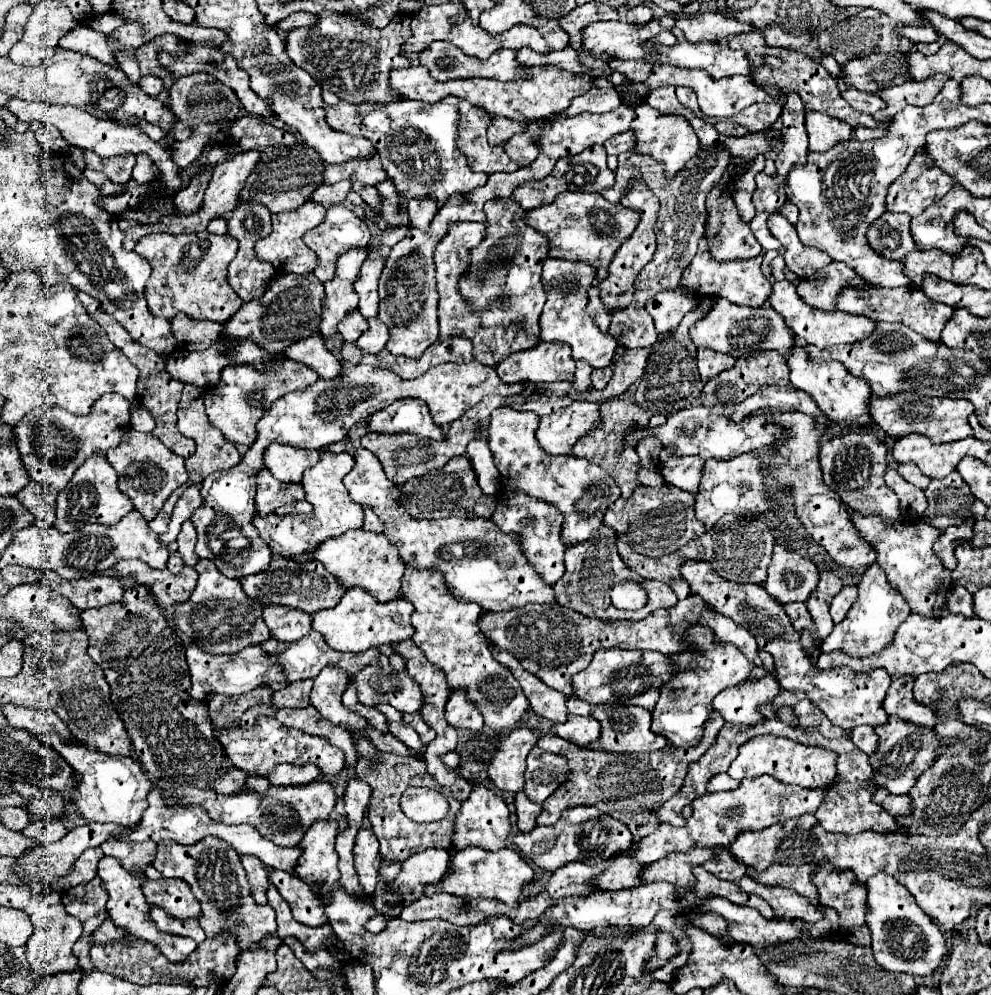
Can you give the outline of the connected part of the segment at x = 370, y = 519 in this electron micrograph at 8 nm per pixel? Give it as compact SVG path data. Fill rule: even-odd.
M364 508L364 530L370 530L370 532L382 532L382 520L374 514L372 508Z

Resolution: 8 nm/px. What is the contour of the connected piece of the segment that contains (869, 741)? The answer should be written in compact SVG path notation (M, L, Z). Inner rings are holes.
M858 726L850 732L850 738L852 742L866 754L872 754L876 750L876 742L878 742L878 736L876 732L870 728L870 726Z

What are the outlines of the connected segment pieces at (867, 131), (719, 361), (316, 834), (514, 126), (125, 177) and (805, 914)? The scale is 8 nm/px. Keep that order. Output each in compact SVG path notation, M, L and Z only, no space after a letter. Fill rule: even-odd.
M858 127L854 129L854 138L860 142L872 140L872 138L883 137L886 130L871 130L870 128Z
M698 348L698 370L700 370L702 382L708 382L722 370L732 368L734 362L736 362L736 358L732 358L732 356L724 356L724 354L712 352L708 348Z
M322 820L312 824L304 834L300 848L302 856L296 862L296 874L312 888L312 894L322 898L332 890L338 872L338 854L334 852L338 824L334 820Z
M492 118L492 124L488 126L488 142L502 146L512 134L522 130L524 130L524 122L512 122L508 118Z
M84 152L82 156L86 160L86 168L96 168L102 174L106 174L112 182L122 184L122 182L130 182L132 178L132 168L134 168L134 156L132 154L124 154L124 156L112 156L112 158L98 158L94 152Z
M748 874L740 880L738 886L744 892L748 892L748 894L756 894L756 896L764 898L772 906L774 916L780 918L780 920L808 920L808 922L816 922L816 920L822 918L822 912L816 908L816 904L812 900L800 896L794 890L760 884Z

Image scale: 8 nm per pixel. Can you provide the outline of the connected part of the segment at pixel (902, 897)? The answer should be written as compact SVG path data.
M878 872L866 882L868 914L866 924L872 932L874 960L886 970L914 976L932 976L940 964L948 960L948 948L934 920L922 912L914 896L892 876Z

